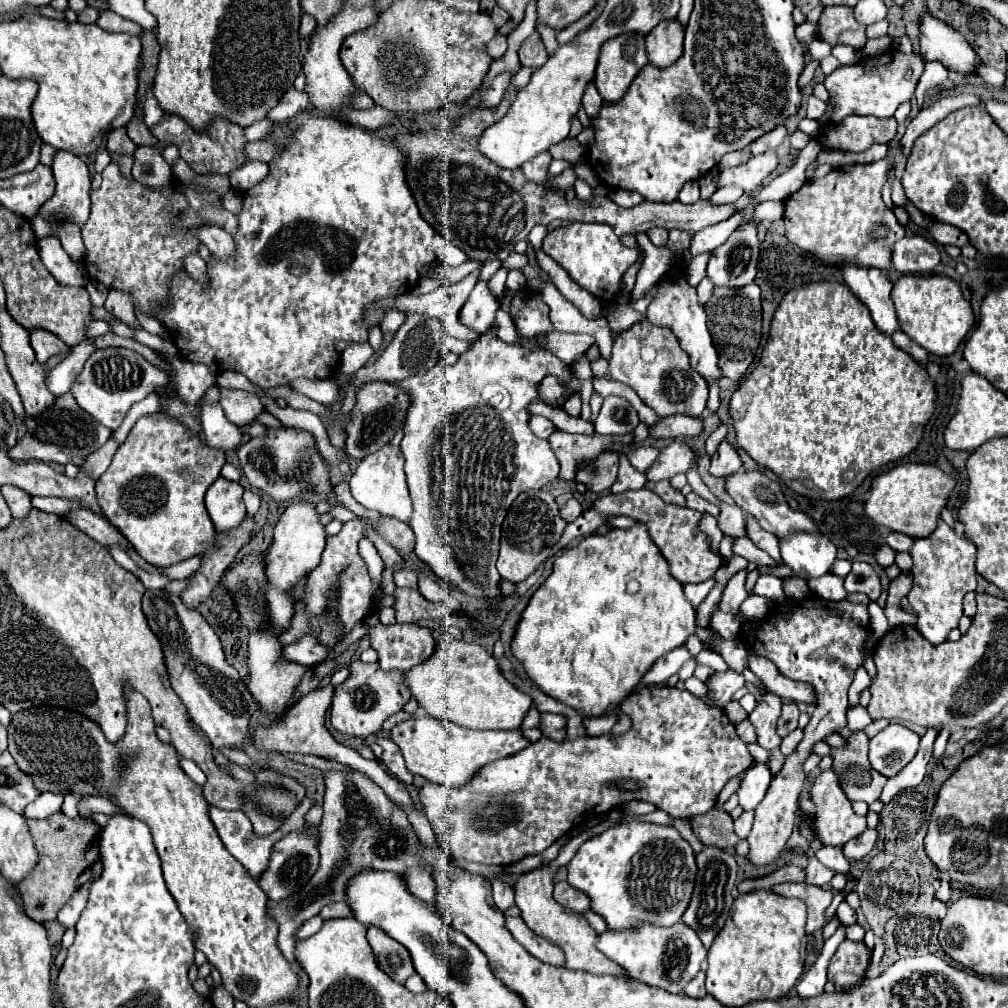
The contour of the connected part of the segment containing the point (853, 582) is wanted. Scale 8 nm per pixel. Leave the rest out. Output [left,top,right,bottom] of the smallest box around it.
[845,563,881,601]

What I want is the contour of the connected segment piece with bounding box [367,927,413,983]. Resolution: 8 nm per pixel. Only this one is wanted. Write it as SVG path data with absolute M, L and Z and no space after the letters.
M369 927L367 939L373 947L379 967L395 981L405 983L407 977L411 977L411 973L413 973L413 963L411 963L409 951L399 941L395 941L385 931L381 931L379 927Z

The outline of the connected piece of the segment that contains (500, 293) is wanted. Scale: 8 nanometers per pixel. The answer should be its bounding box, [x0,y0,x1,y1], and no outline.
[487,269,507,303]

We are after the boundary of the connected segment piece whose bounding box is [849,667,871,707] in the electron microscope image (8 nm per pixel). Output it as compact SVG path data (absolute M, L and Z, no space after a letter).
M863 667L857 669L857 673L855 673L855 681L853 681L851 687L849 687L849 707L859 705L859 693L861 693L869 683L871 683L871 677L867 675L867 671L865 671Z

